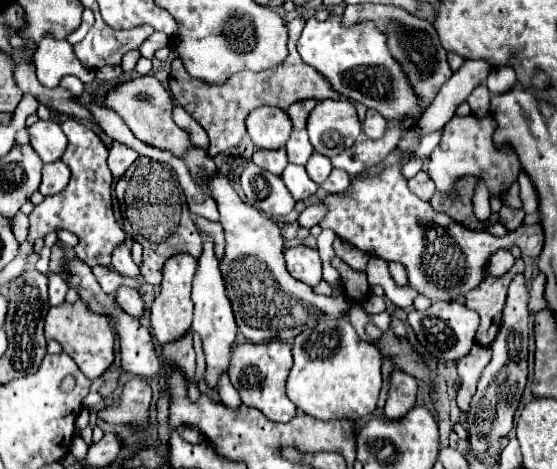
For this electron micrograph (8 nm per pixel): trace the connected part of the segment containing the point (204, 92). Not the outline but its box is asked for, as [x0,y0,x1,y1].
[170,17,340,157]

